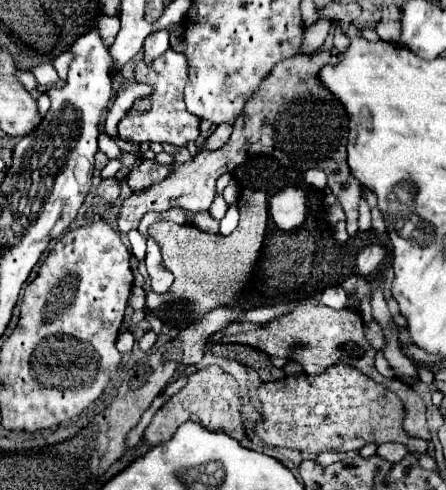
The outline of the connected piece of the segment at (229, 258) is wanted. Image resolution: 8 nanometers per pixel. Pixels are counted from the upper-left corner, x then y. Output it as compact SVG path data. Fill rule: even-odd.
M250 188L250 202L238 198L240 222L238 228L230 236L206 234L196 226L180 226L166 221L152 224L148 228L150 236L156 240L162 252L164 266L174 274L174 284L166 296L156 296L156 292L148 292L146 304L150 310L158 310L164 304L188 304L188 310L194 322L200 322L208 312L220 306L234 306L246 286L254 276L256 262L260 258L266 222L268 222L268 196L262 190Z

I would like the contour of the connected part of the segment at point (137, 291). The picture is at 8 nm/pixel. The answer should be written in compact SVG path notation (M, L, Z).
M134 286L128 304L130 304L134 310L142 310L142 308L144 308L144 296L146 296L146 294L144 294L144 288L142 288L142 286Z

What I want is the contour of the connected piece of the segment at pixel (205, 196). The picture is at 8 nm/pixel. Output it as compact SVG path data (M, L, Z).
M322 50L312 54L296 54L288 60L282 60L272 74L262 82L256 98L248 102L240 122L236 122L234 132L228 144L220 150L206 152L200 150L198 156L182 166L172 170L172 178L144 190L144 194L132 194L124 204L118 220L120 232L130 232L138 228L138 222L148 212L164 212L170 208L184 208L192 214L206 212L216 196L216 180L232 172L236 166L244 164L250 156L274 156L274 160L286 168L306 172L308 168L318 168L328 174L328 188L340 200L340 206L346 214L348 236L358 232L358 202L360 202L360 184L352 178L346 162L346 144L348 144L348 114L342 102L322 86L318 74L322 66L340 62L342 56L338 50Z

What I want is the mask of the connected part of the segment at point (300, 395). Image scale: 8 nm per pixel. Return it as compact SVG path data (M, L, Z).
M344 360L332 364L320 376L300 374L276 382L264 382L258 388L258 398L264 414L254 430L268 446L292 448L312 456L330 450L358 450L370 442L376 446L384 442L398 442L412 454L424 454L428 450L424 440L404 432L402 400L392 390L374 382Z

